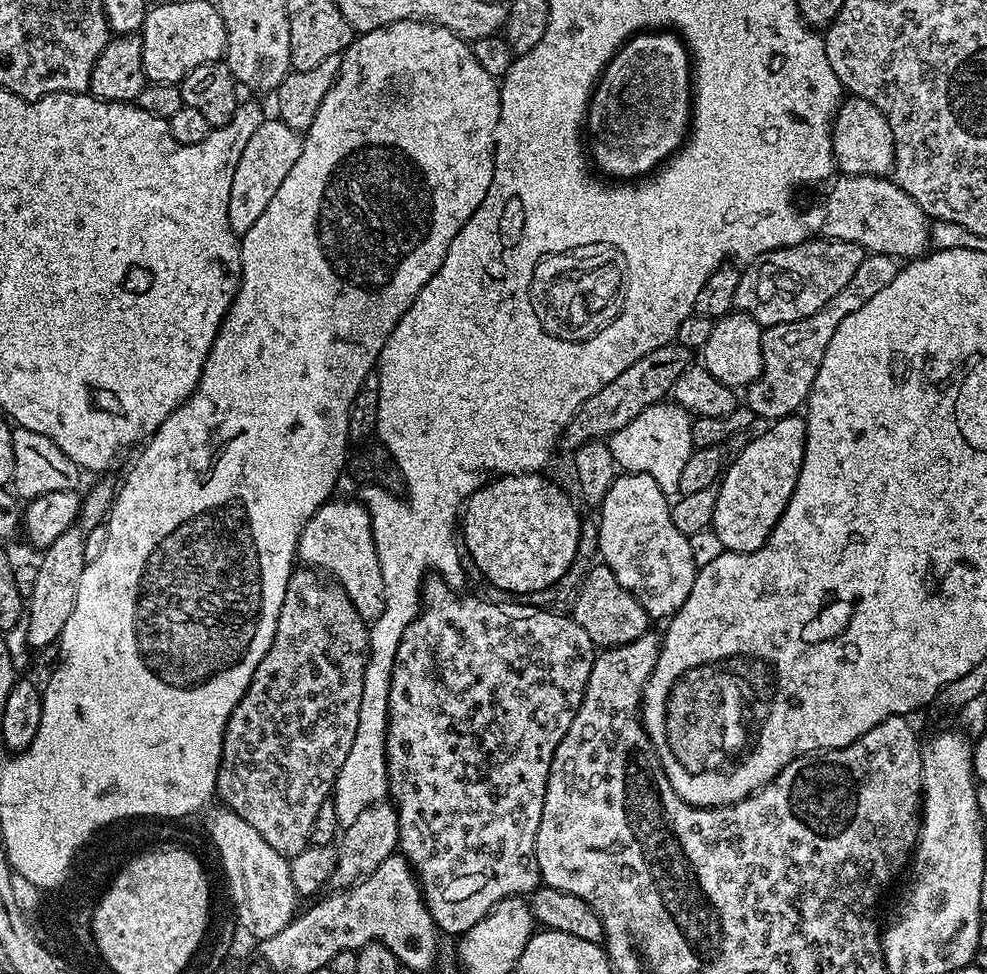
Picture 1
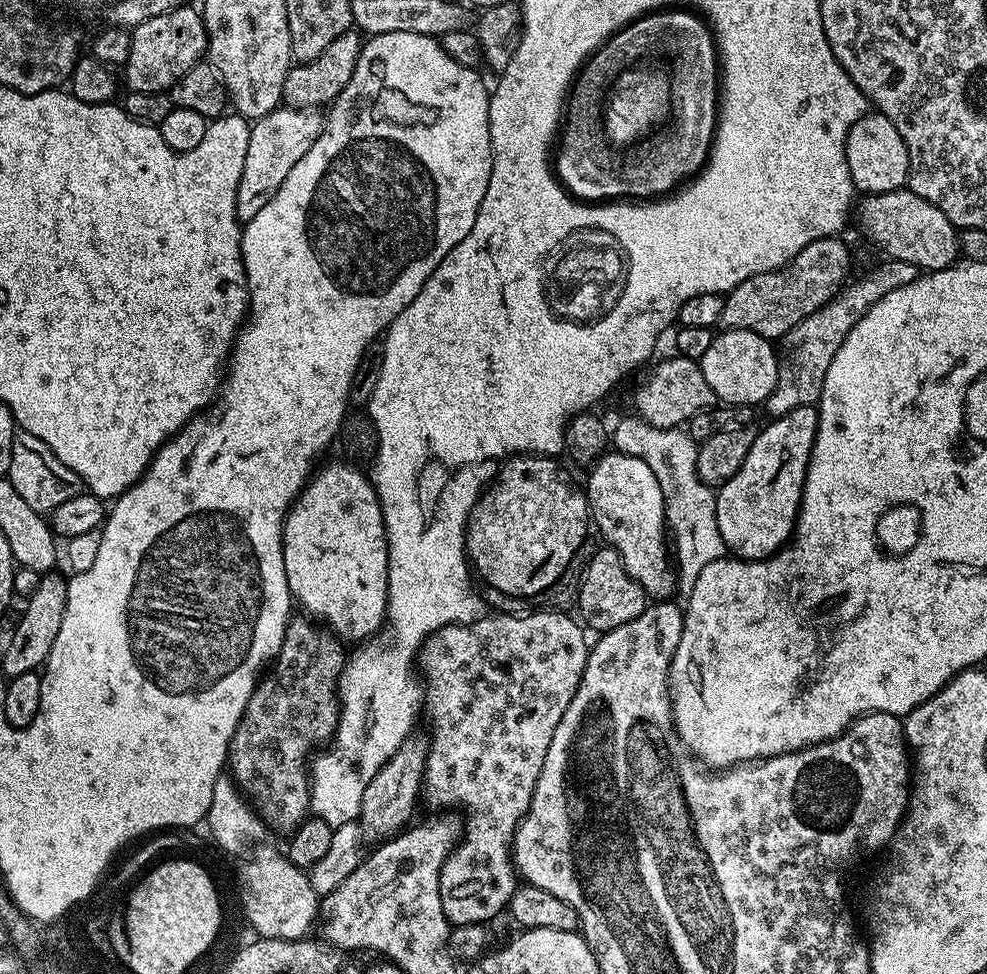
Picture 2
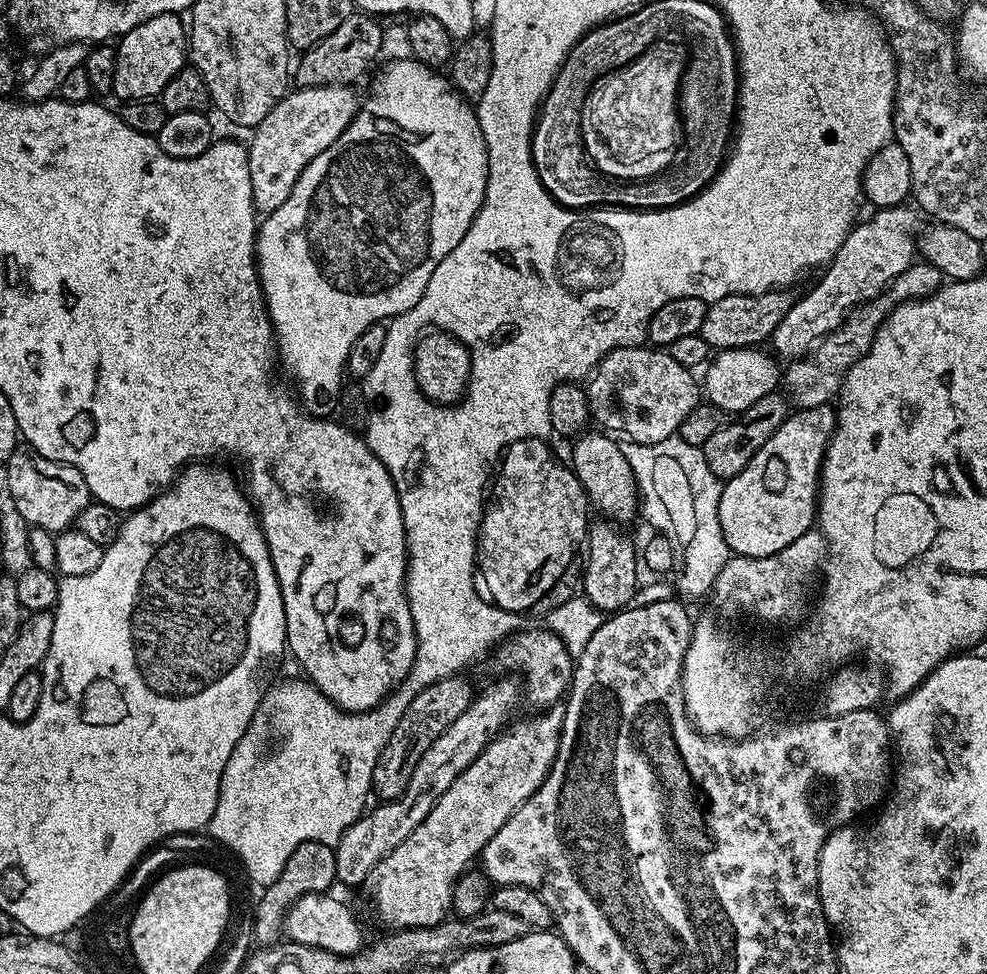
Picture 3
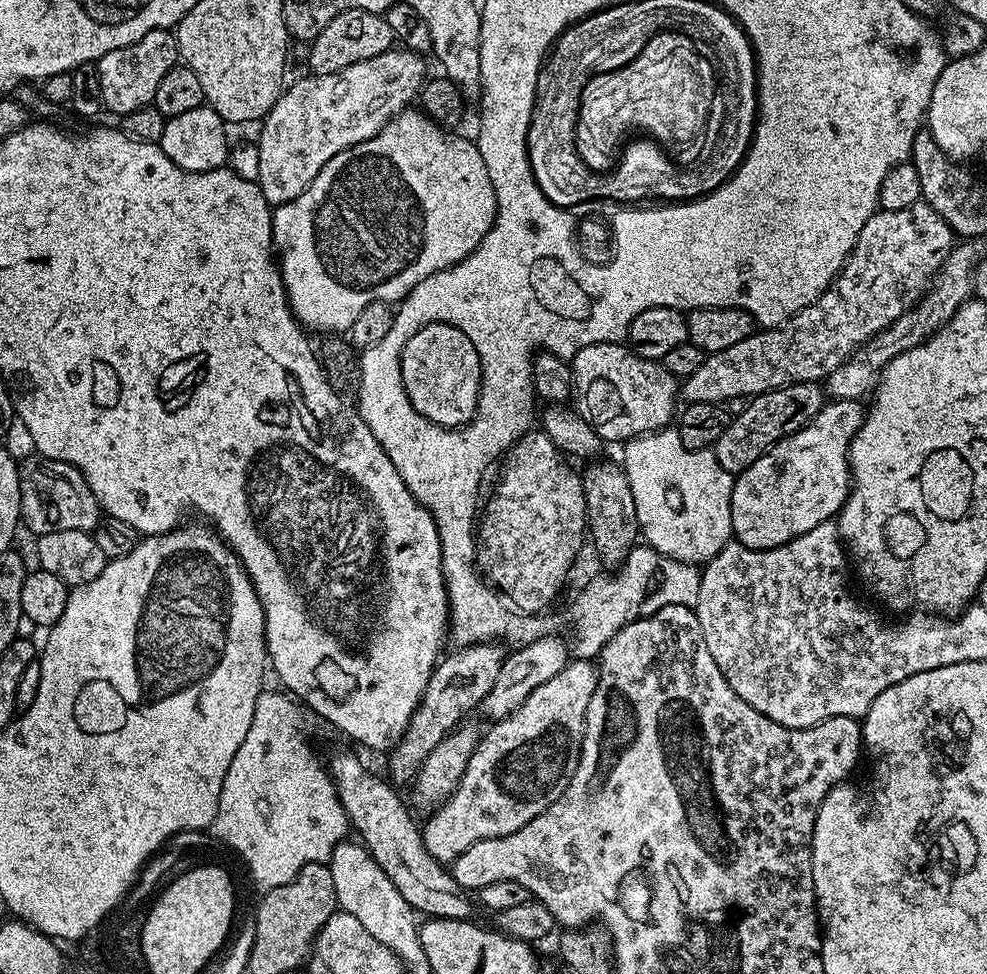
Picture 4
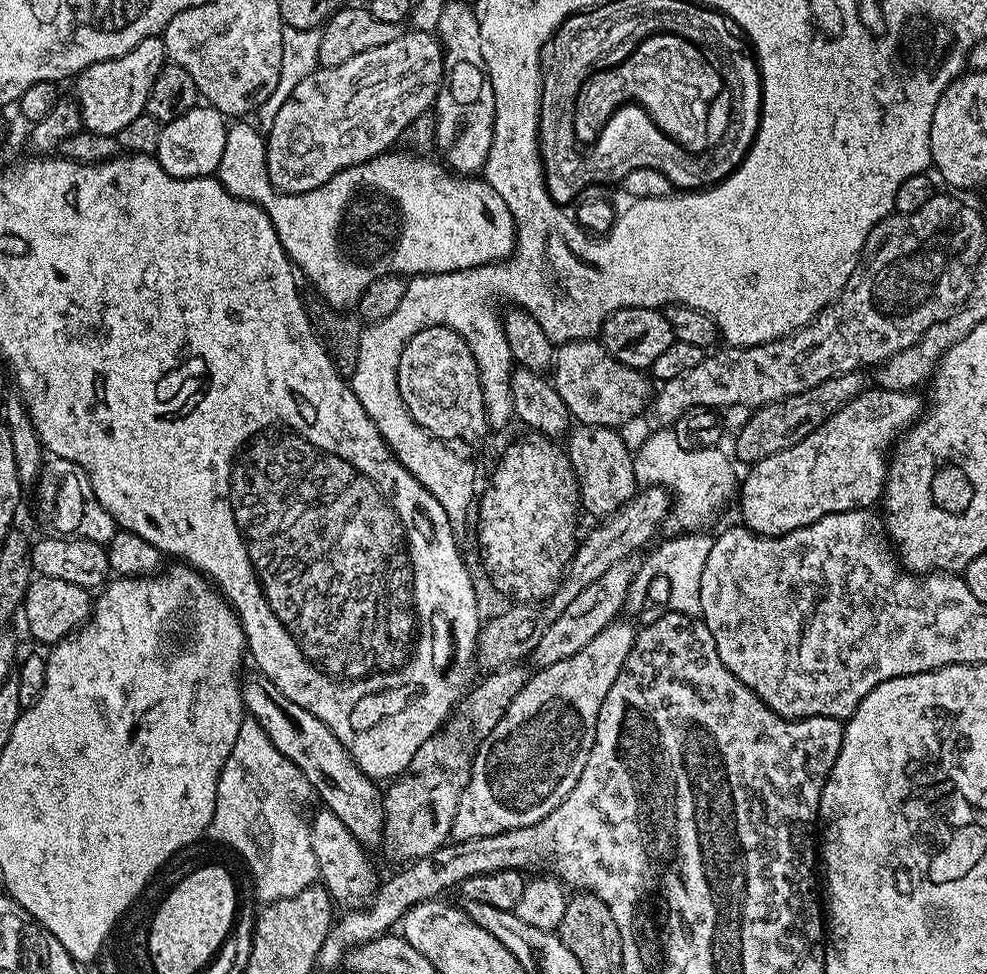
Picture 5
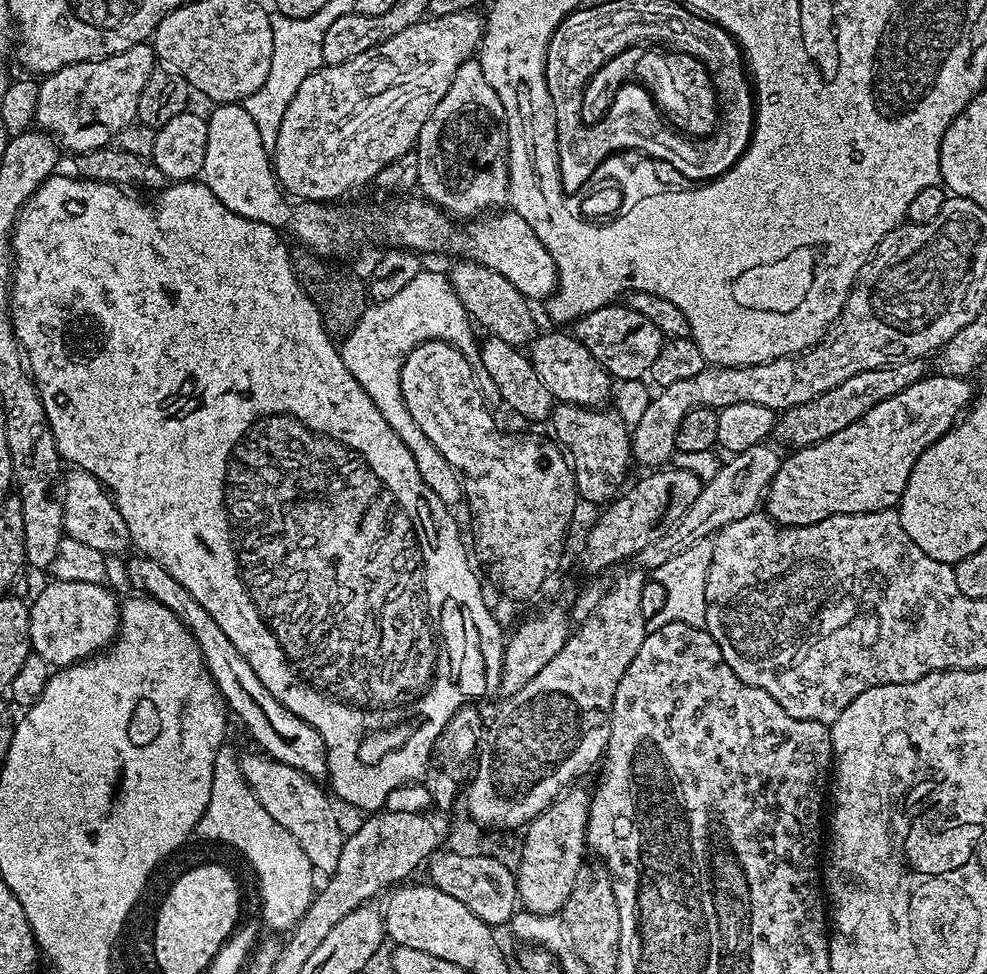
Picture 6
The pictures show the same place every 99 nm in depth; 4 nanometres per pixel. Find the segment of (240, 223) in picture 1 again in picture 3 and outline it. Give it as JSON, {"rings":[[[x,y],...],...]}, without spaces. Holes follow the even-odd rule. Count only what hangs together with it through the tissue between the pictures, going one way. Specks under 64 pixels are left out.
{"rings":[[[347,84],[314,86],[313,88],[297,87],[285,94],[274,106],[274,110],[270,110],[270,114],[266,114],[266,118],[262,118],[262,122],[256,125],[251,133],[252,144],[249,143],[247,149],[250,162],[250,190],[257,213],[267,214],[278,210],[278,206],[282,206],[282,202],[290,198],[290,190],[294,190],[294,182],[298,182],[302,170],[306,170],[306,166],[314,162],[314,158],[318,158],[322,150],[334,146],[336,139],[344,133],[346,126],[350,126],[350,122],[356,117],[358,107],[356,90],[355,87]]]}

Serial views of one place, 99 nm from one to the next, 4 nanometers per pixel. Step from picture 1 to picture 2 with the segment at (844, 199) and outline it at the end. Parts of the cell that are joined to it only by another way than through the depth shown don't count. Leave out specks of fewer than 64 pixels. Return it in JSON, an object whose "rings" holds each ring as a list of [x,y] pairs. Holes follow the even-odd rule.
{"rings":[[[907,187],[890,194],[865,195],[860,204],[860,228],[872,244],[884,251],[885,257],[910,262],[918,270],[937,272],[957,263],[960,251],[960,232],[926,198],[918,198]]]}

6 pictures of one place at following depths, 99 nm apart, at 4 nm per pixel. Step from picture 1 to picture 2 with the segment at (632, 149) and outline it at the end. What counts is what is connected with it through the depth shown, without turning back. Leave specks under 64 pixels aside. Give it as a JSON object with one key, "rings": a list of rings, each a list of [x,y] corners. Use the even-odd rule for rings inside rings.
{"rings":[[[676,11],[649,12],[627,24],[612,35],[604,47],[592,53],[577,72],[568,89],[562,127],[558,132],[558,147],[554,152],[556,179],[576,199],[585,202],[620,202],[623,196],[629,196],[632,202],[652,202],[655,196],[664,198],[675,193],[699,176],[707,164],[712,140],[716,136],[716,117],[720,114],[716,42],[711,27],[695,11]],[[651,52],[665,52],[672,63],[670,123],[659,134],[645,139],[635,150],[625,151],[628,152],[625,156],[615,156],[607,143],[596,144],[598,105],[611,89],[614,78],[639,65],[643,61],[640,59]]]}

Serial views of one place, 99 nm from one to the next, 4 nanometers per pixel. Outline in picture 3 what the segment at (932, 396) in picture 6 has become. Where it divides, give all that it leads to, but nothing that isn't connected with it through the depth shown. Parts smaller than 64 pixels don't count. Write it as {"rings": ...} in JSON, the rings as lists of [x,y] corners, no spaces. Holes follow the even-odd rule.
{"rings":[[[832,404],[793,411],[770,434],[766,446],[750,458],[746,470],[721,487],[718,522],[729,553],[766,558],[813,531],[818,520],[820,468],[835,429],[836,408]]]}

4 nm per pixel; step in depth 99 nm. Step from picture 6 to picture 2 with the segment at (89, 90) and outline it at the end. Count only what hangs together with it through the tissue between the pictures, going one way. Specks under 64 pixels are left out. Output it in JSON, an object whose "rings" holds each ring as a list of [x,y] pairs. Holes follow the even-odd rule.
{"rings":[[[192,6],[158,14],[157,17],[131,29],[131,33],[130,54],[128,61],[122,65],[122,80],[123,83],[124,80],[128,83],[128,92],[168,92],[195,64],[205,59],[208,50],[208,31],[204,25],[204,17],[197,9],[195,12]]]}

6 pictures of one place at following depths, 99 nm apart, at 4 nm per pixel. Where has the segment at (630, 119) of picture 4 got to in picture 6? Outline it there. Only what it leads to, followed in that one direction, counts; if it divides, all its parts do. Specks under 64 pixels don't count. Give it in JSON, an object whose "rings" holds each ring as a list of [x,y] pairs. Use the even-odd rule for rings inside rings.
{"rings":[[[644,50],[640,57],[635,60],[634,55],[625,54],[613,58],[606,62],[604,66],[589,78],[588,85],[585,87],[585,92],[582,94],[582,118],[585,125],[593,126],[598,123],[607,114],[609,106],[614,102],[615,95],[618,94],[620,87],[627,85],[632,75],[635,74],[635,78],[645,90],[653,98],[653,102],[660,108],[663,113],[664,119],[673,128],[679,130],[682,133],[687,134],[689,137],[702,137],[708,136],[712,132],[716,131],[716,125],[718,123],[718,105],[716,103],[716,91],[712,88],[712,78],[708,75],[708,70],[704,64],[696,57],[691,56],[683,50]]]}

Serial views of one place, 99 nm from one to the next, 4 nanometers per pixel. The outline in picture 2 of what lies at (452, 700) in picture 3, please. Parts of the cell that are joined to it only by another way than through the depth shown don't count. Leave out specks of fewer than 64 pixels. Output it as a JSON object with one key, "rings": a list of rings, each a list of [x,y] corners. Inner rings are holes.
{"rings":[[[427,735],[407,736],[402,746],[398,746],[396,753],[380,767],[378,774],[374,774],[370,786],[366,787],[362,795],[358,821],[365,841],[383,842],[409,827],[408,819],[416,808],[416,799],[419,801],[422,796],[424,763],[428,761],[428,742]]]}

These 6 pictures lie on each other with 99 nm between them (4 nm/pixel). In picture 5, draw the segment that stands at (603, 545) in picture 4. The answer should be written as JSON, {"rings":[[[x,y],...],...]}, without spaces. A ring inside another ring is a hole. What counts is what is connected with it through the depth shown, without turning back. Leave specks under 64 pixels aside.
{"rings":[[[577,423],[566,436],[568,460],[580,487],[580,507],[585,513],[600,516],[596,518],[613,516],[638,491],[636,471],[632,465],[634,452],[631,447],[628,449],[620,434],[615,428]]]}

